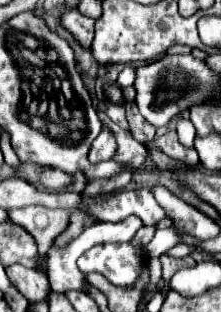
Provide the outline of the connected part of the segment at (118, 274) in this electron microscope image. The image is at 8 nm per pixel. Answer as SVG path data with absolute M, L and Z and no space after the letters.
M131 242L125 244L97 244L79 258L81 272L99 272L115 286L133 286L141 272L143 250Z

